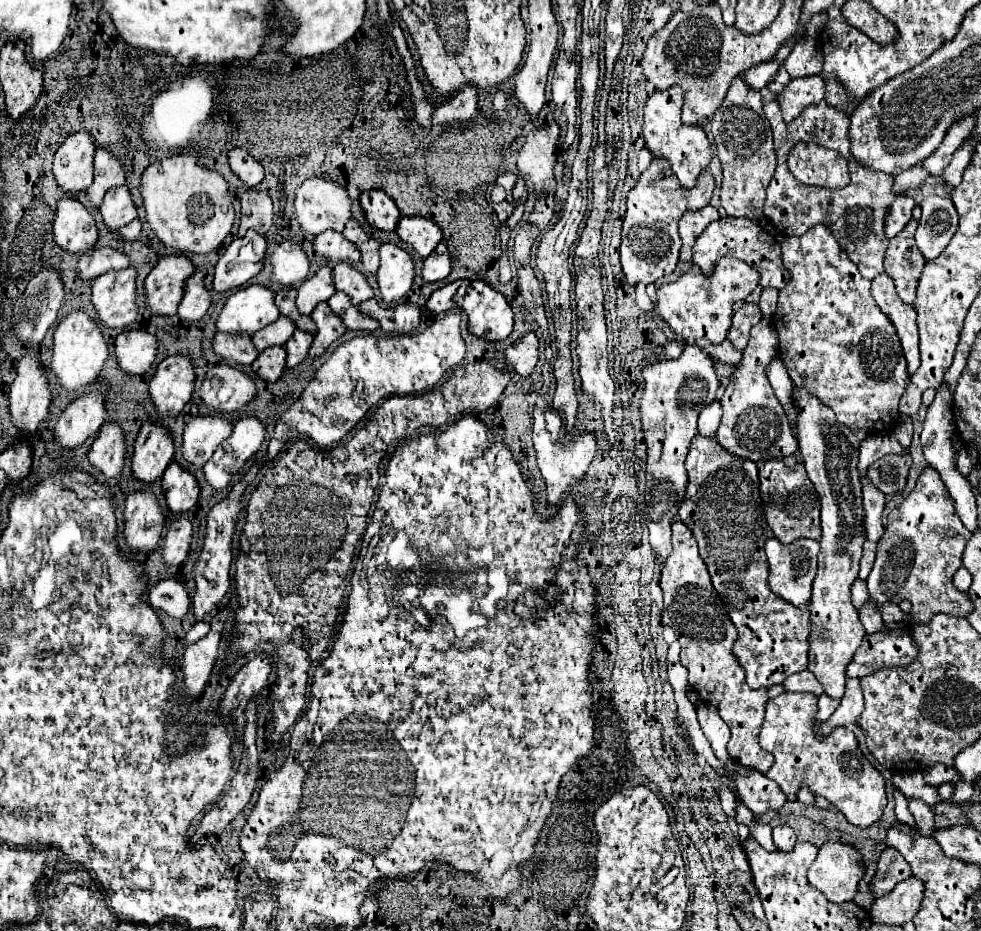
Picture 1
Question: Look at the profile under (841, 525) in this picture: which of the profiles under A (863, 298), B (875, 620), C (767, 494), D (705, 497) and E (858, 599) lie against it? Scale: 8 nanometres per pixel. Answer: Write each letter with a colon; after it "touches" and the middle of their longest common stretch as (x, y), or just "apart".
A: touches (831, 409)
B: touches (860, 622)
C: touches (817, 495)
D: touches (809, 635)
E: touches (850, 595)

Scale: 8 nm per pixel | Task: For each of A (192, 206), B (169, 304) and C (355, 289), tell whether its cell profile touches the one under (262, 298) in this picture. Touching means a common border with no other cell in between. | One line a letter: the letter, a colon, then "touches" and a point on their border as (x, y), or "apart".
A: apart
B: apart
C: apart

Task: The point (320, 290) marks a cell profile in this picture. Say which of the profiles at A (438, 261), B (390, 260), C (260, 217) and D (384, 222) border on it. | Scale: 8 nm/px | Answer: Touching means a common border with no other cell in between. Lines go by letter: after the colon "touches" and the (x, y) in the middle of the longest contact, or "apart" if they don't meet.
A: apart
B: apart
C: apart
D: apart

